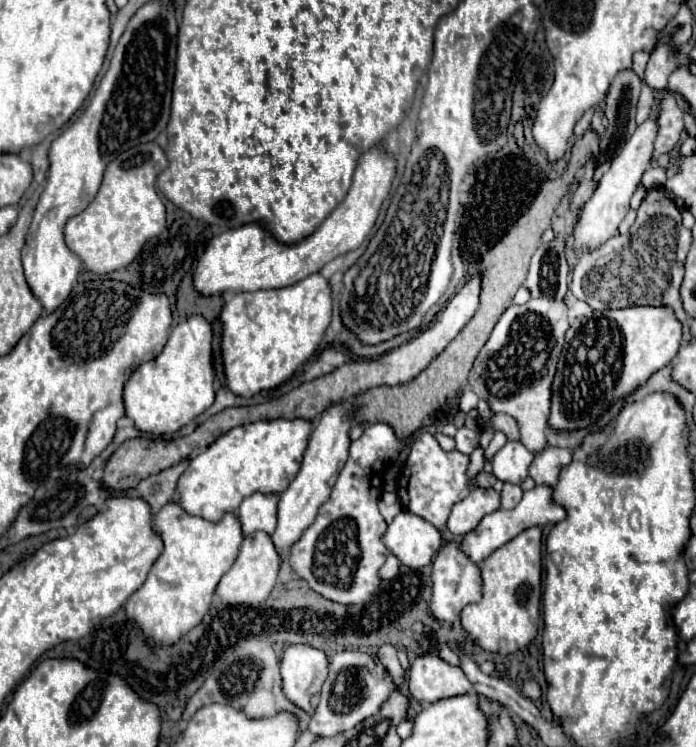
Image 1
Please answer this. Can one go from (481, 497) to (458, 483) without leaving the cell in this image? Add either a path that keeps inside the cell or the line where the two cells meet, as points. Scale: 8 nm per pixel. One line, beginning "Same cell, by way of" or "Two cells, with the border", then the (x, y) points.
Two cells, with the border (446, 530), (447, 520), (455, 504), (464, 500), (469, 495), (469, 492), (476, 487), (493, 487)

